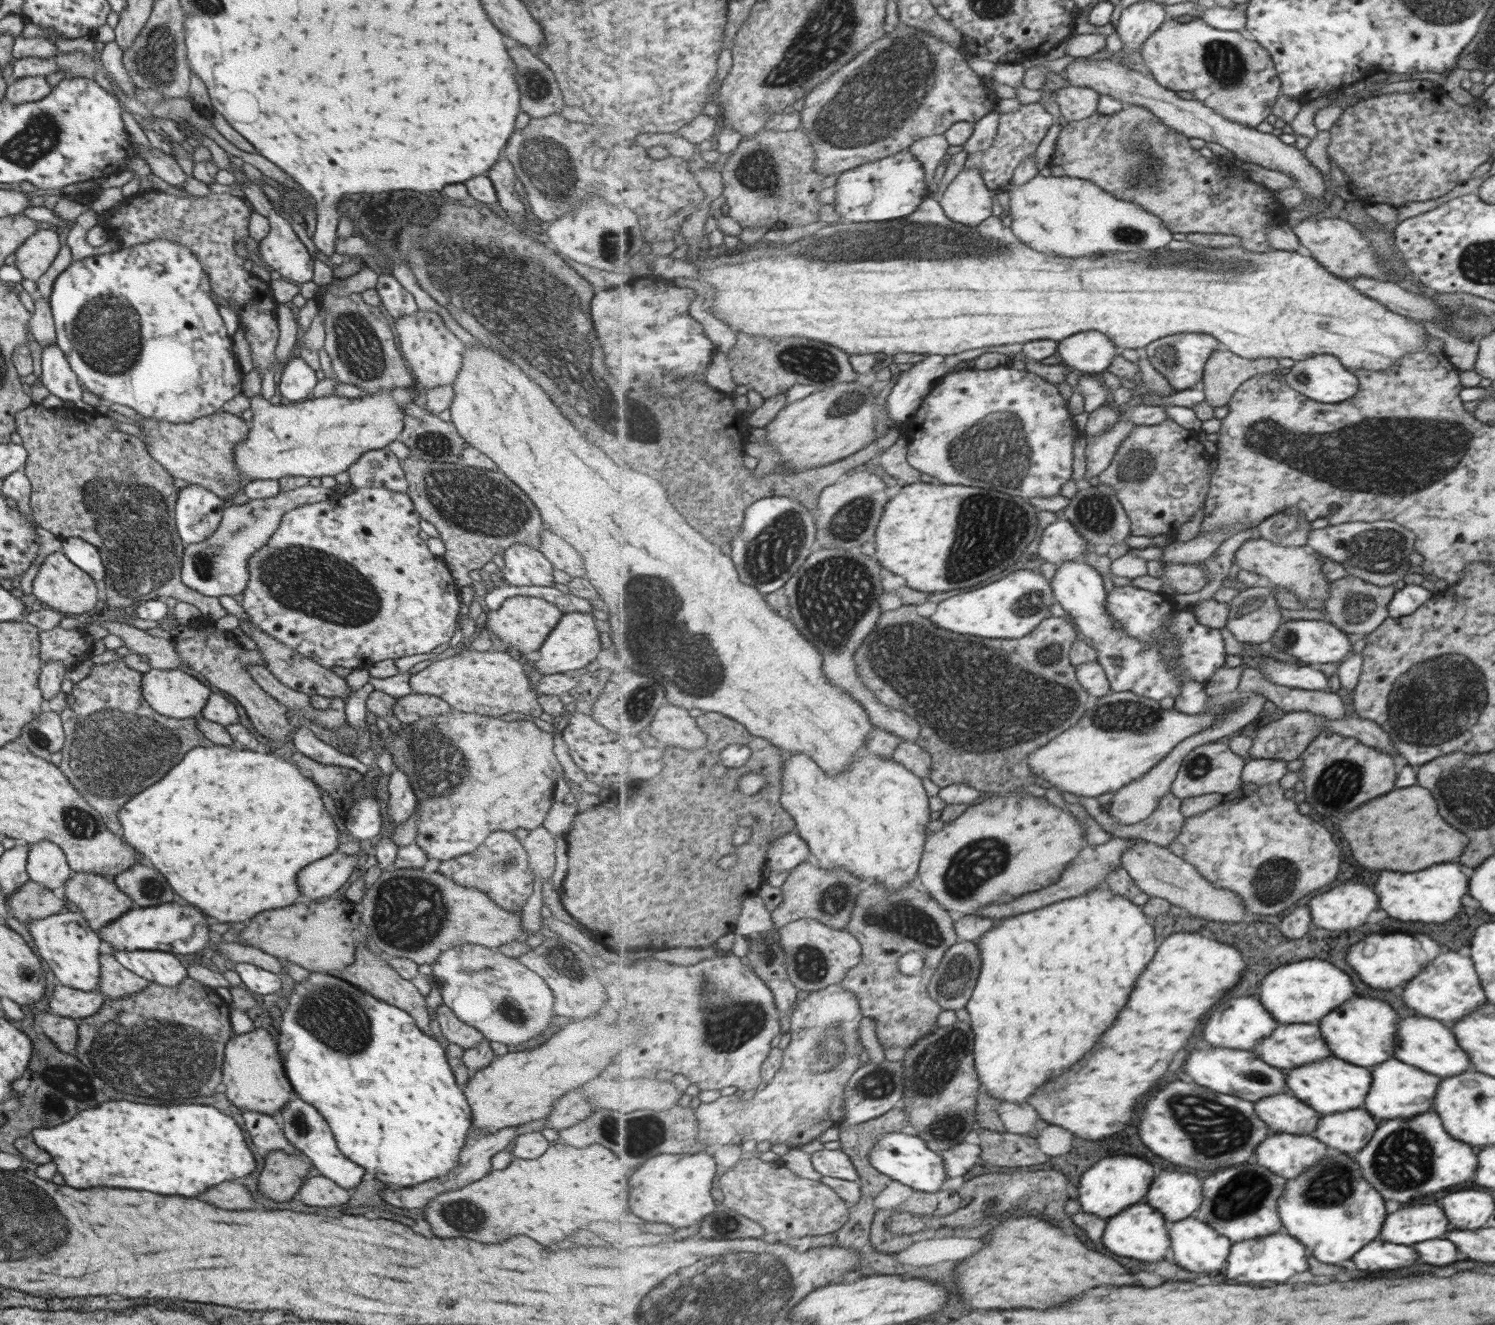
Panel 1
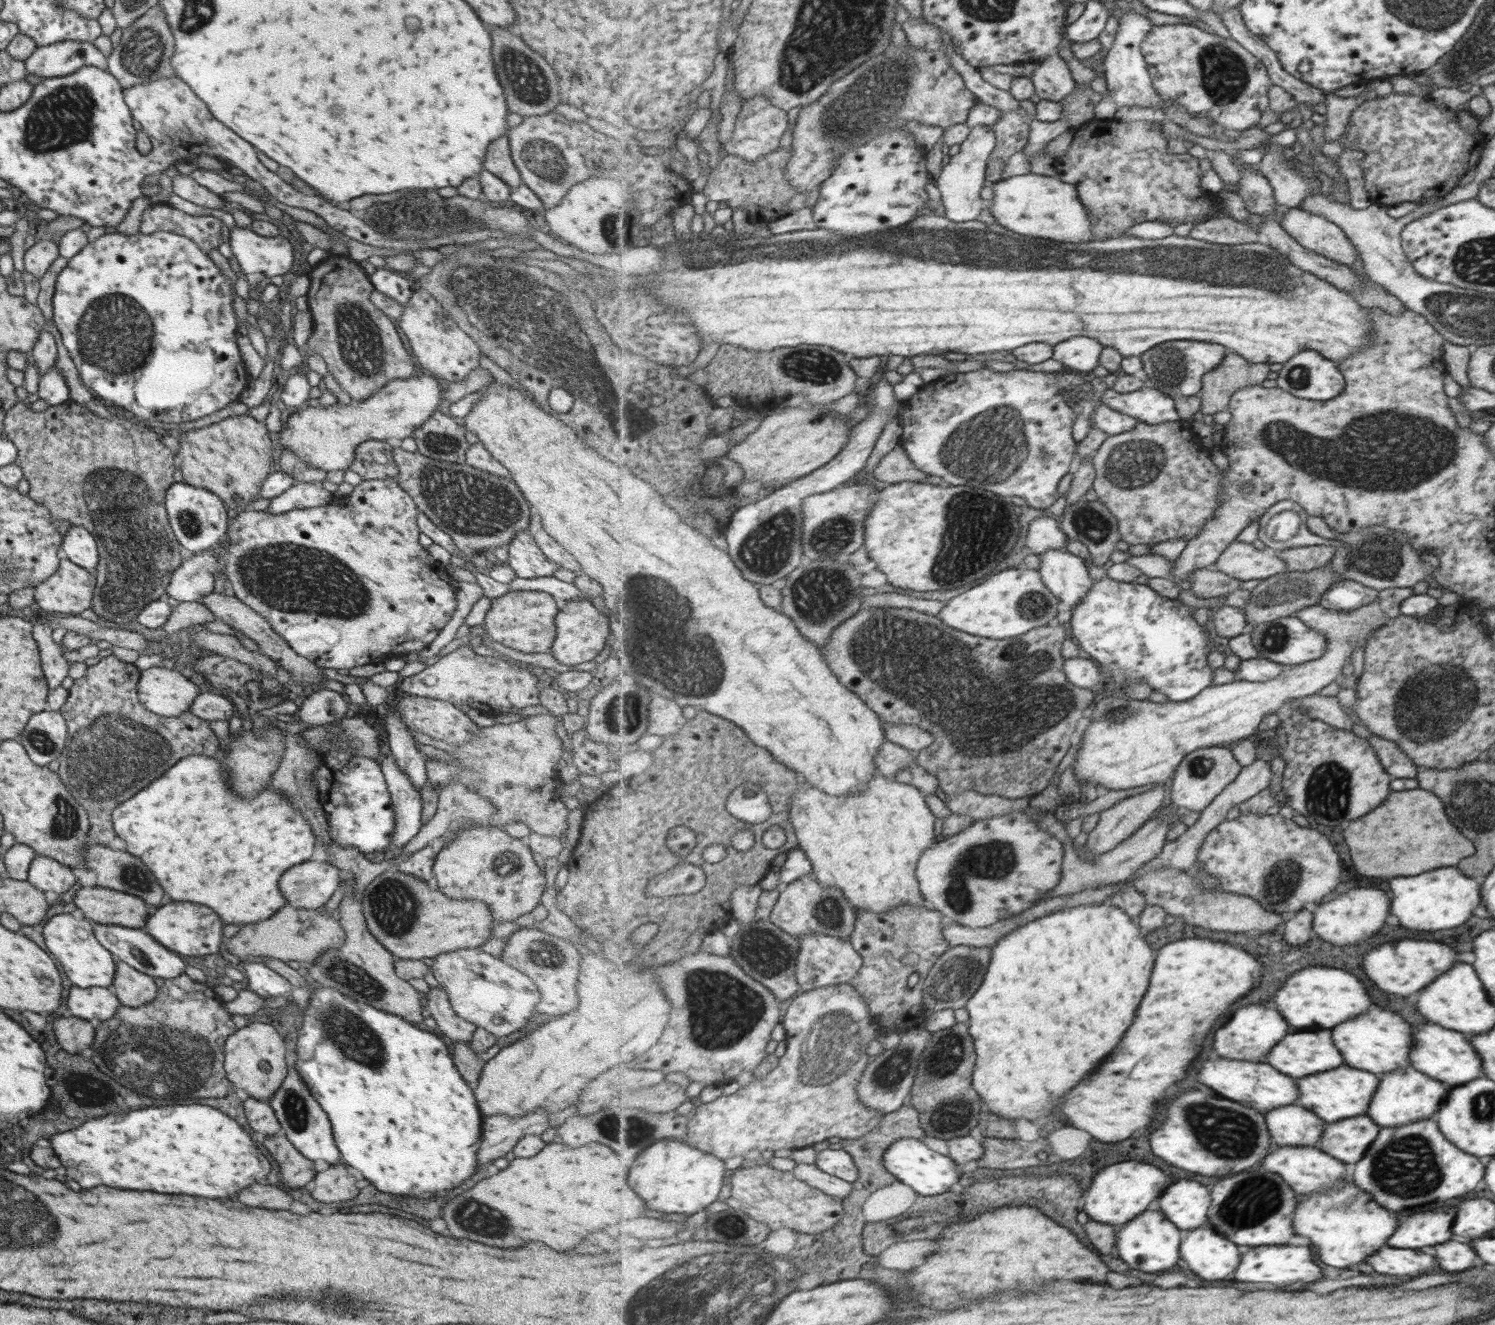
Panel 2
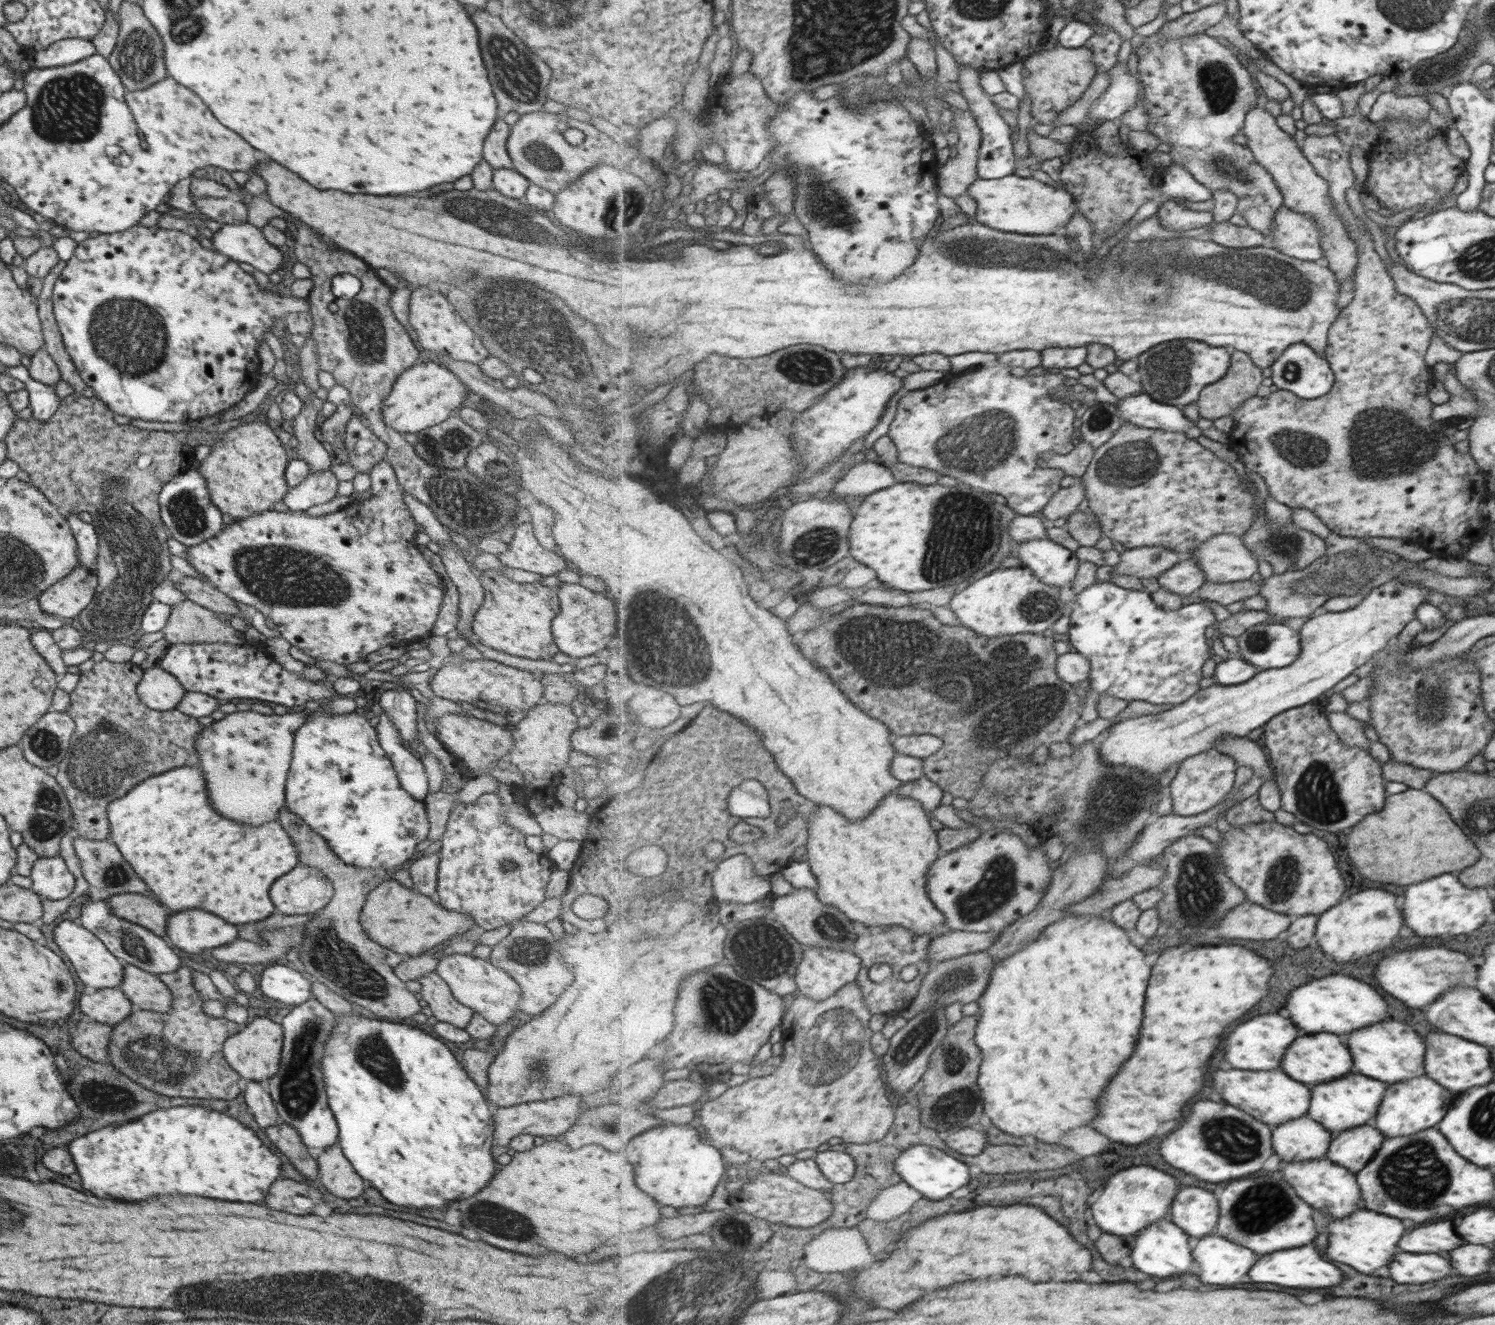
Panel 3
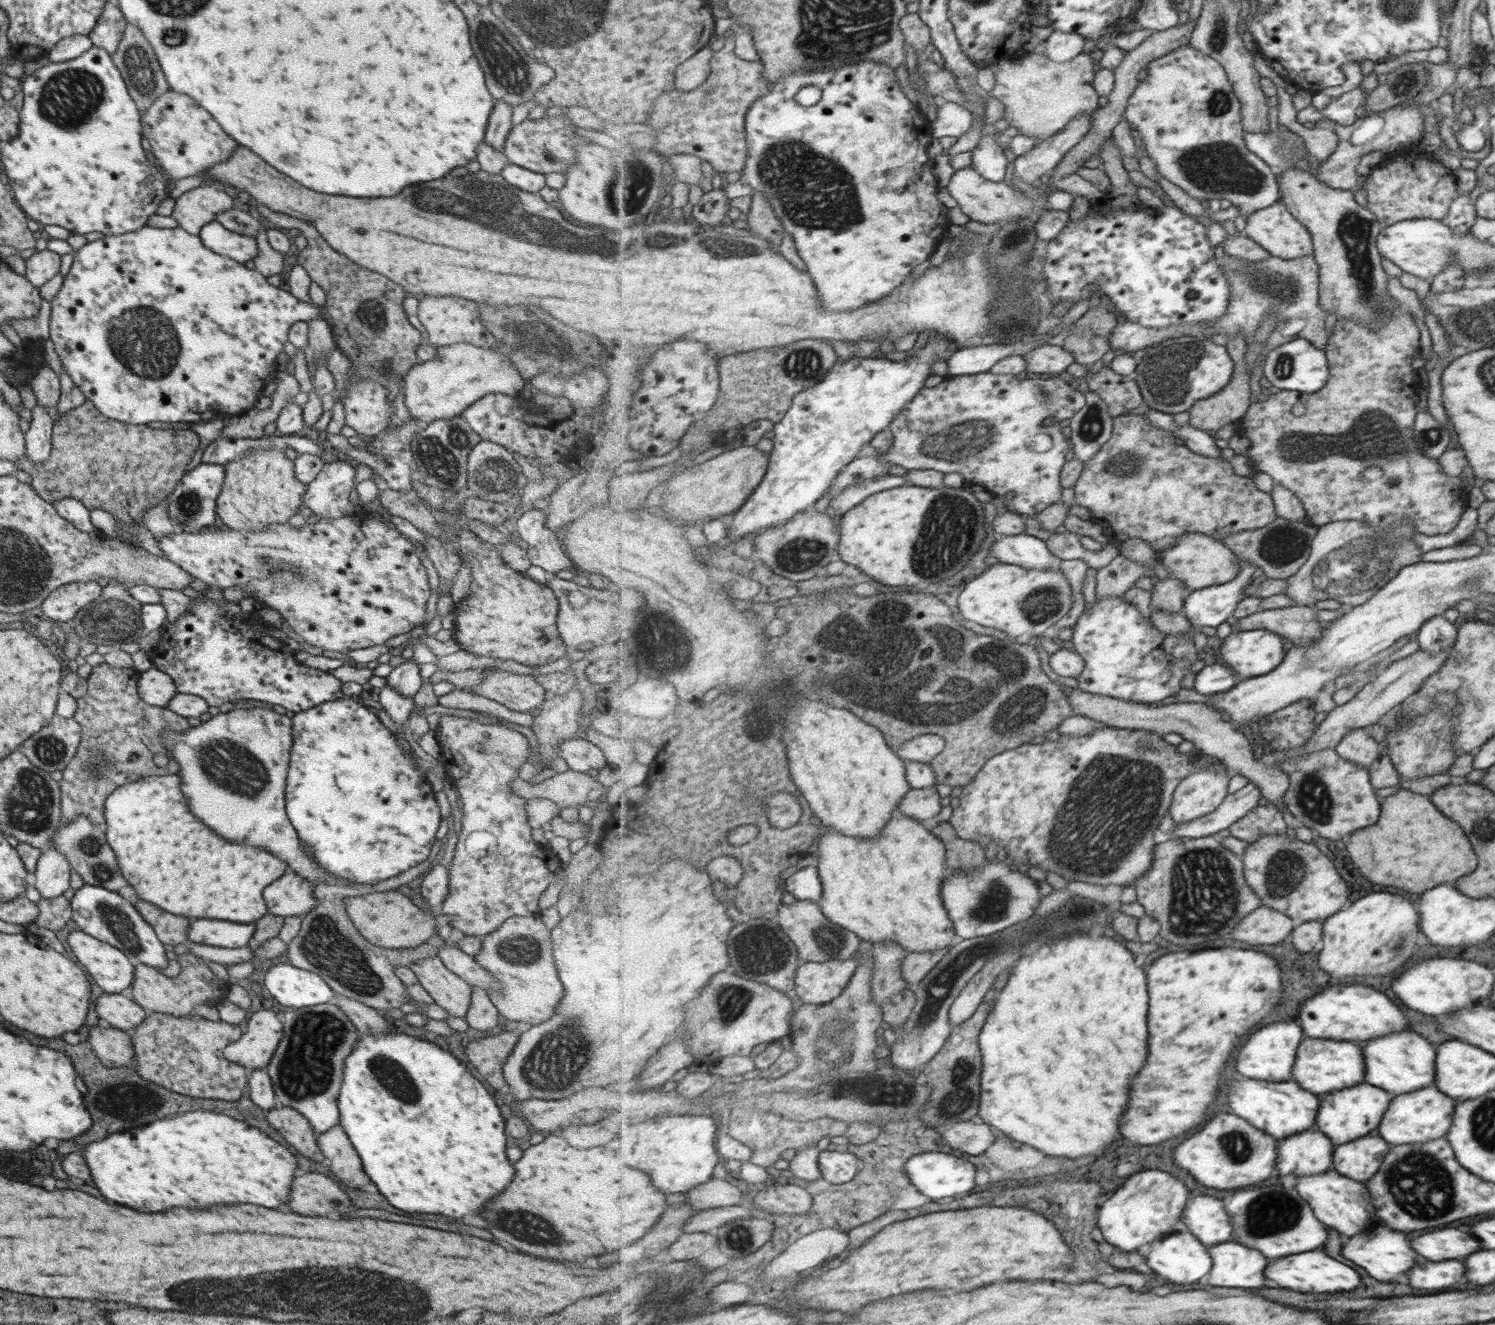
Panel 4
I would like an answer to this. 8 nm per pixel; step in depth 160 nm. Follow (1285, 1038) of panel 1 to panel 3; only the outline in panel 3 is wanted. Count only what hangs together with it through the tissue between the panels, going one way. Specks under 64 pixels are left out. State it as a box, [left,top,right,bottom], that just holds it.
[1281,1034,1351,1084]

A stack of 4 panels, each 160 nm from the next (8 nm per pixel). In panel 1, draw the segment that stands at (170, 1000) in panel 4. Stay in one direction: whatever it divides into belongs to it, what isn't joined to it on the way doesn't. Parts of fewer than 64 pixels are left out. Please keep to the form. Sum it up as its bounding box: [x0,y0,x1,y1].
[97,951,148,998]

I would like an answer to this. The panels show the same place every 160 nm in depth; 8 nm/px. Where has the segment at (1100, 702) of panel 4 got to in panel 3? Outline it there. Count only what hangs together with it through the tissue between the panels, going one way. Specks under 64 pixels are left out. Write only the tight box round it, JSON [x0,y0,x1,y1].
[1215,737,1277,780]

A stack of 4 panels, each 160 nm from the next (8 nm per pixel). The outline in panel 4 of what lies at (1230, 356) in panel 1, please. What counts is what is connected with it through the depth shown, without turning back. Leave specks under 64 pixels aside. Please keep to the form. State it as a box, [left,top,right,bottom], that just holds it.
[1188,334,1252,431]

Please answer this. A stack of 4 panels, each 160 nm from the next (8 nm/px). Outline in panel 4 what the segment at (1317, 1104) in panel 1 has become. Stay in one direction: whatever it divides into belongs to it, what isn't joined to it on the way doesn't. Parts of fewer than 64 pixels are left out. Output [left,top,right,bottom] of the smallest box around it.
[1315,1084,1391,1146]

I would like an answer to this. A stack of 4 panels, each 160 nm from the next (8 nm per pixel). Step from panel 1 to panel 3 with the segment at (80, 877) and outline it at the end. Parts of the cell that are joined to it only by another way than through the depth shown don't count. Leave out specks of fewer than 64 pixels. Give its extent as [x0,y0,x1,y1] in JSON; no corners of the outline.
[105,893,169,939]

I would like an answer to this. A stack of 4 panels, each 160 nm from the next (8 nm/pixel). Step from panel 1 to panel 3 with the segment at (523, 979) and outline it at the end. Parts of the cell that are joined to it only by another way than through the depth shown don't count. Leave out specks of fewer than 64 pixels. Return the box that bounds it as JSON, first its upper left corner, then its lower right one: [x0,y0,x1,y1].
[434,953,520,1026]

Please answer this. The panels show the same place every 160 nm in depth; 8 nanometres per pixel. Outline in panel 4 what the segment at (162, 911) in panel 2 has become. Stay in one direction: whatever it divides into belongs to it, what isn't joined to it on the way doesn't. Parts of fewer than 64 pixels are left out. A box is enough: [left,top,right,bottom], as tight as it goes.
[188,920,254,949]

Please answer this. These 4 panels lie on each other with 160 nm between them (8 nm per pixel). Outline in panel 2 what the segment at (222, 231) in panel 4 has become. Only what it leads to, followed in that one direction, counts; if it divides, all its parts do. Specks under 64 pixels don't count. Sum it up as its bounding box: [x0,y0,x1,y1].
[228,225,293,285]

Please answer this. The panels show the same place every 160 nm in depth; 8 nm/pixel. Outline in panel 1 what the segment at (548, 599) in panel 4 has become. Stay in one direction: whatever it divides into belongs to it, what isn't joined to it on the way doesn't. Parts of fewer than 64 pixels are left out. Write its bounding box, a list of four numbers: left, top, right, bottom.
[485,596,563,653]

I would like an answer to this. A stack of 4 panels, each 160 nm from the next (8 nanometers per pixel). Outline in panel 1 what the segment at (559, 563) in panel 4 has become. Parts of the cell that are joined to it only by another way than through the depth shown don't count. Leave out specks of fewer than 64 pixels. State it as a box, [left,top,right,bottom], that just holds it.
[501,543,554,586]

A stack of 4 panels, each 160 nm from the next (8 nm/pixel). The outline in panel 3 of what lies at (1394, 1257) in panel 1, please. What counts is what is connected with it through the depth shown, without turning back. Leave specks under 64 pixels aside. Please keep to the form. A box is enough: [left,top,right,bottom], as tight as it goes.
[1389,1252,1449,1284]

